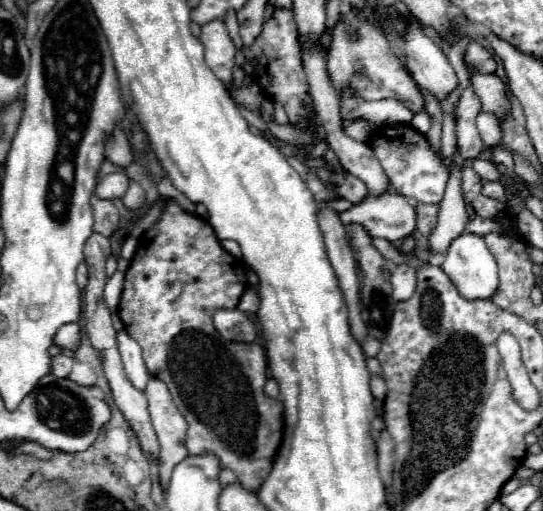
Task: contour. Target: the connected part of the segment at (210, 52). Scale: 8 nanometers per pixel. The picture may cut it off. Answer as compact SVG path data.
M211 20L201 26L201 36L205 48L205 62L215 72L219 80L223 80L225 86L231 86L231 70L235 66L235 44L229 38L229 32L225 28L223 20Z

